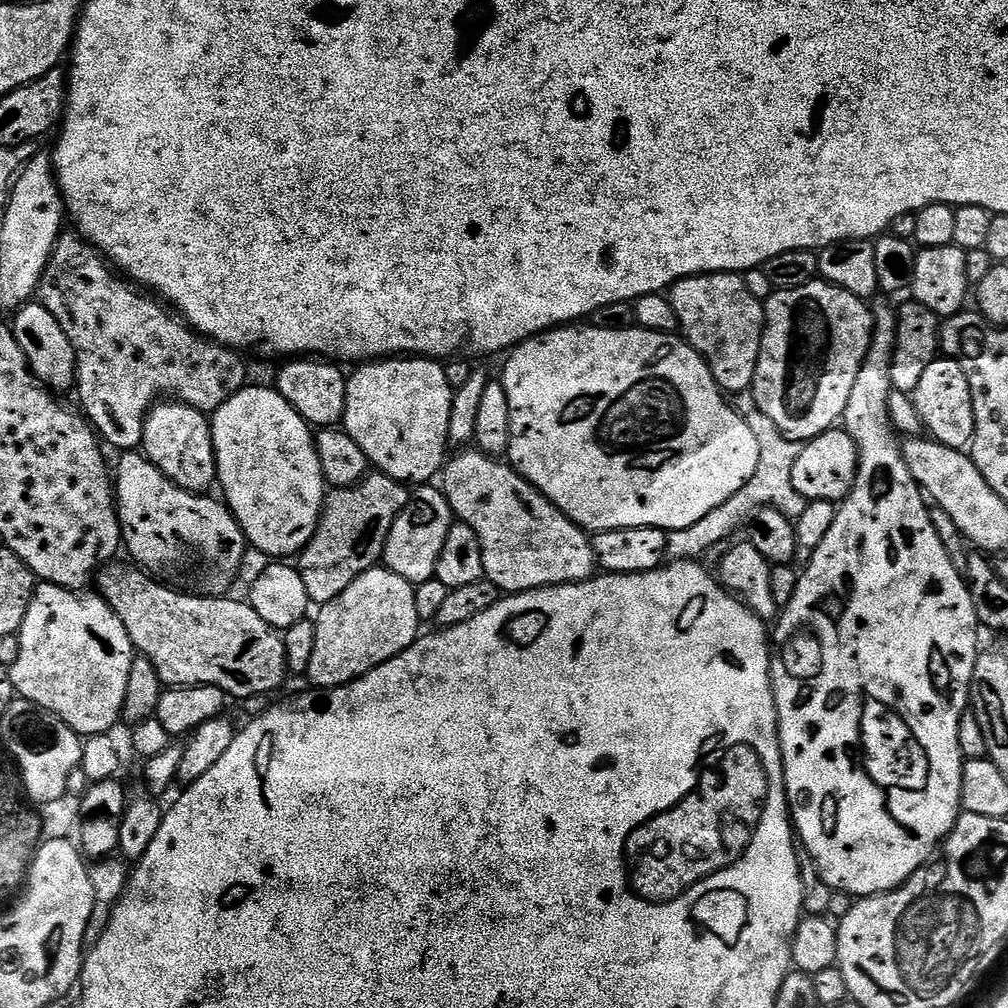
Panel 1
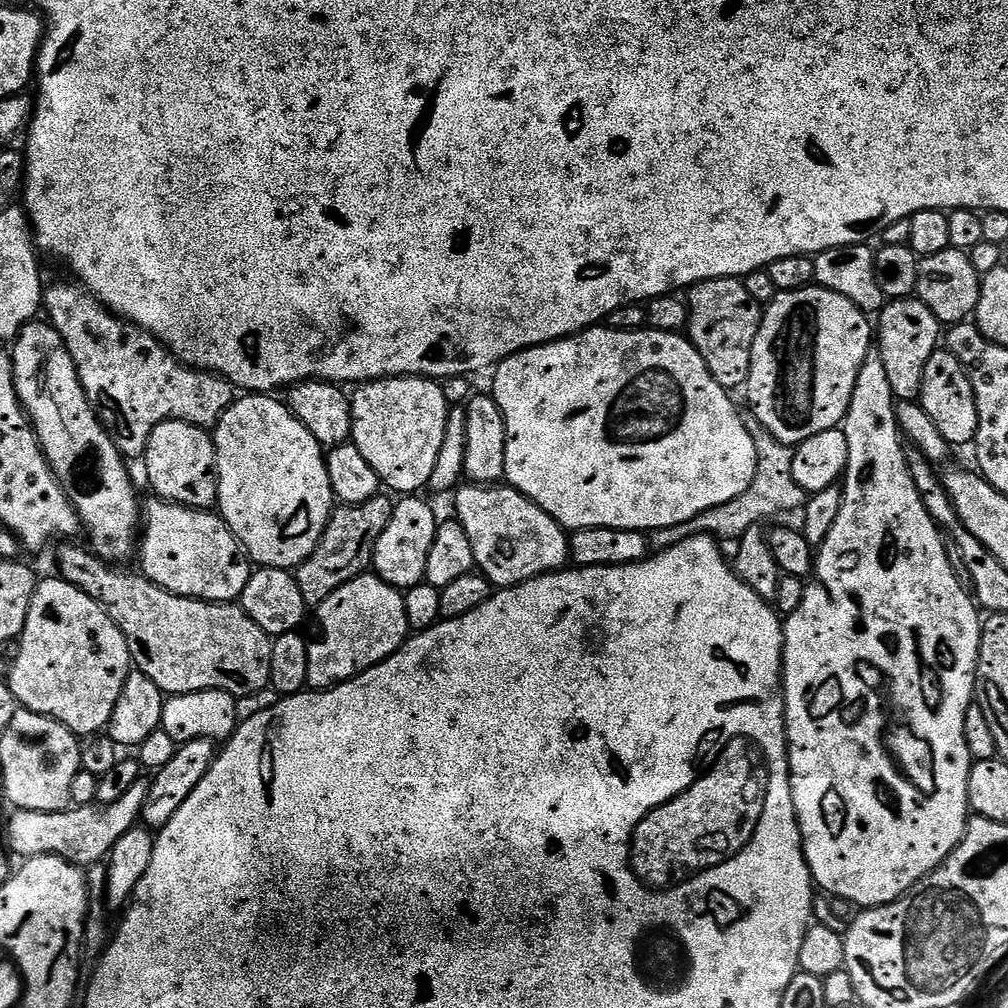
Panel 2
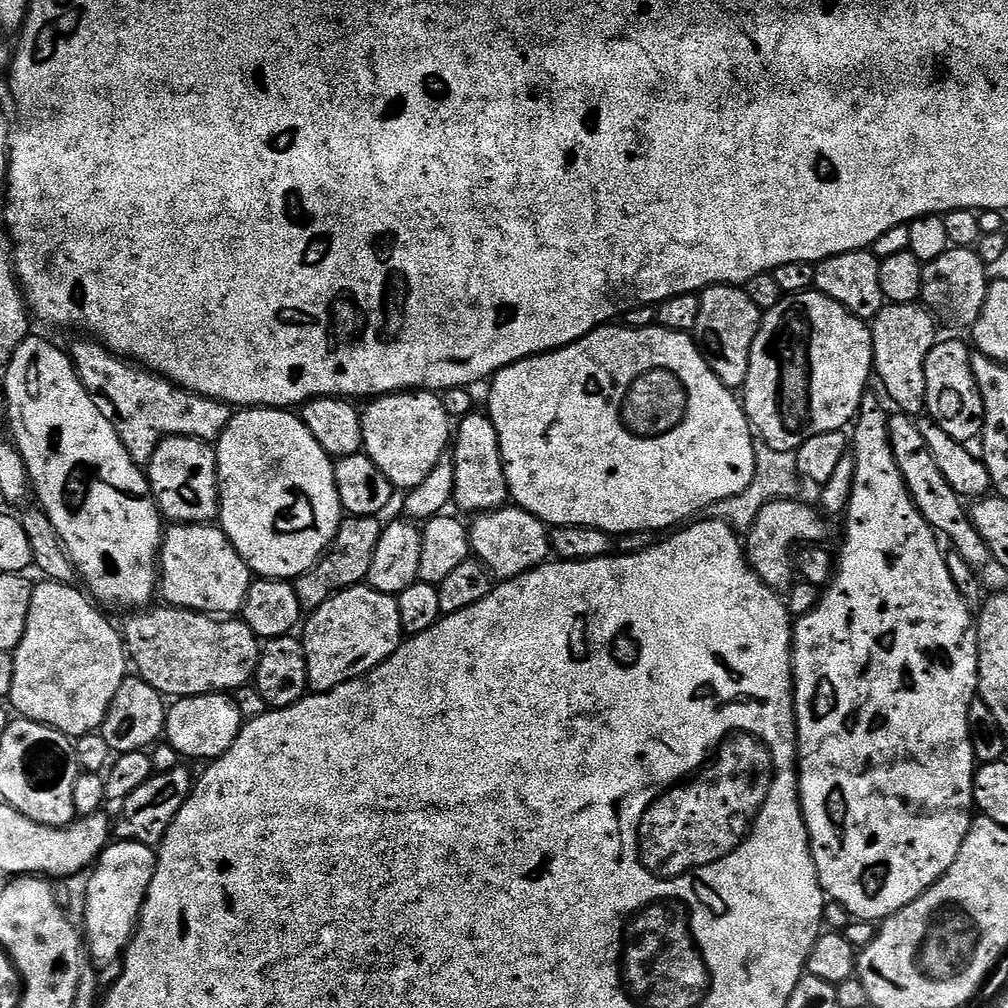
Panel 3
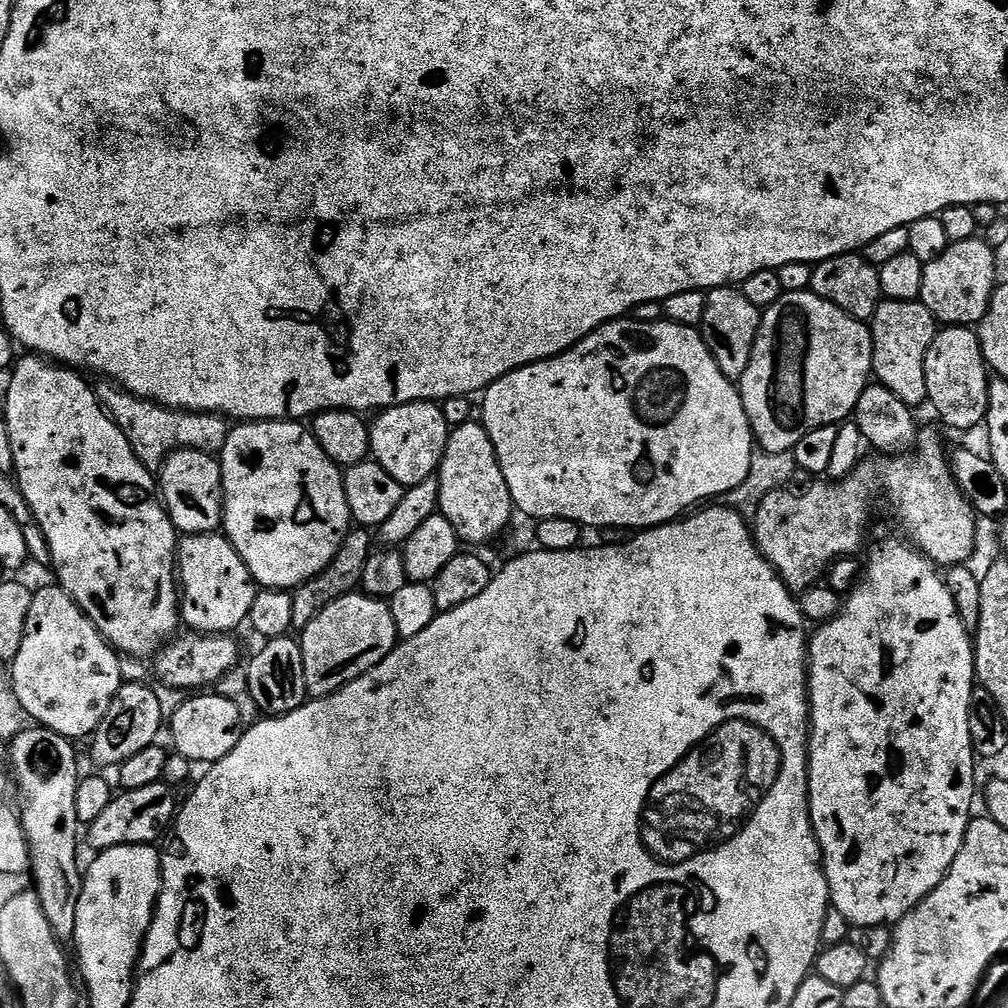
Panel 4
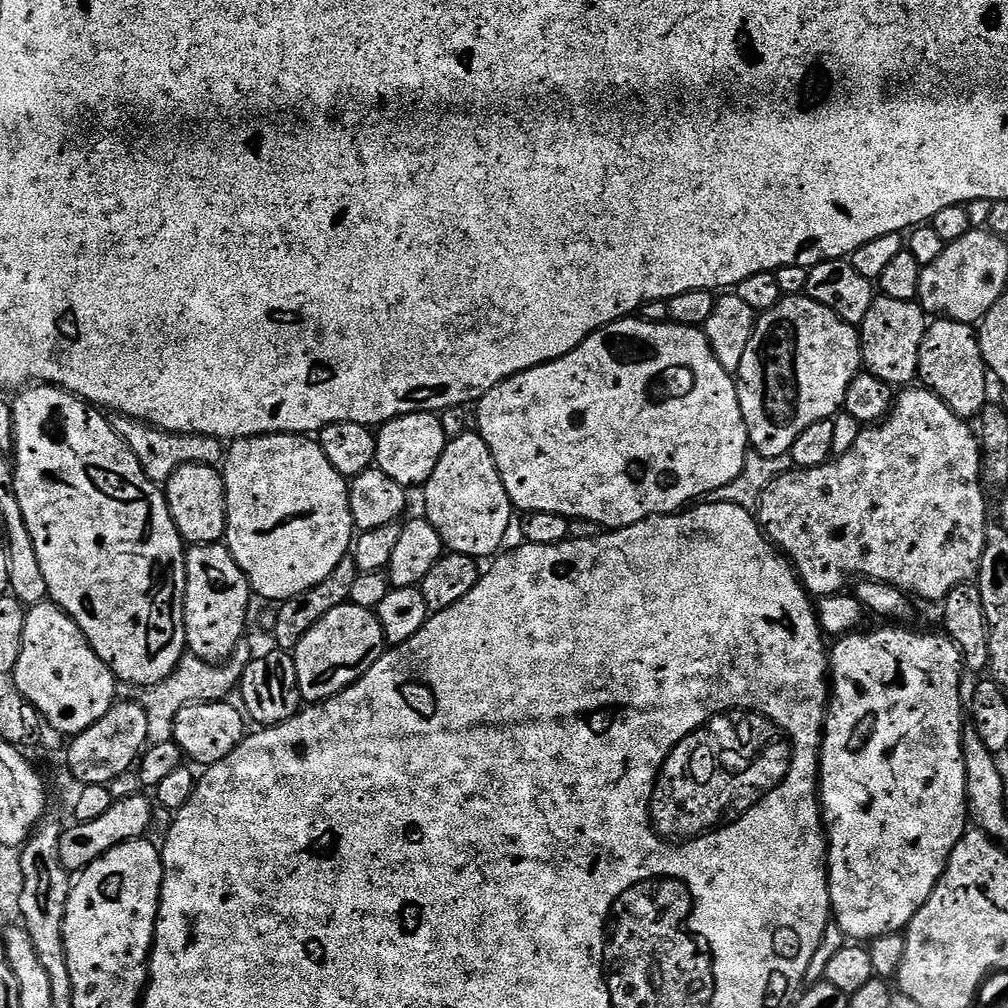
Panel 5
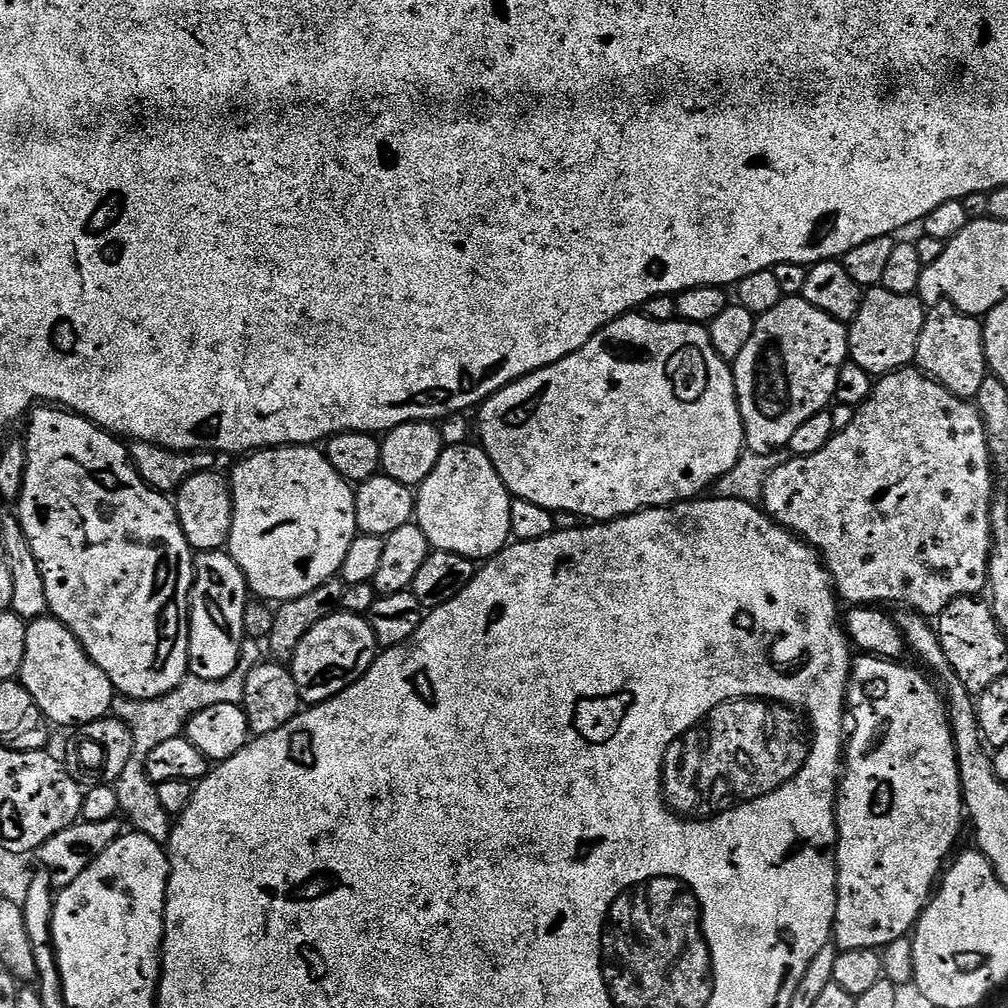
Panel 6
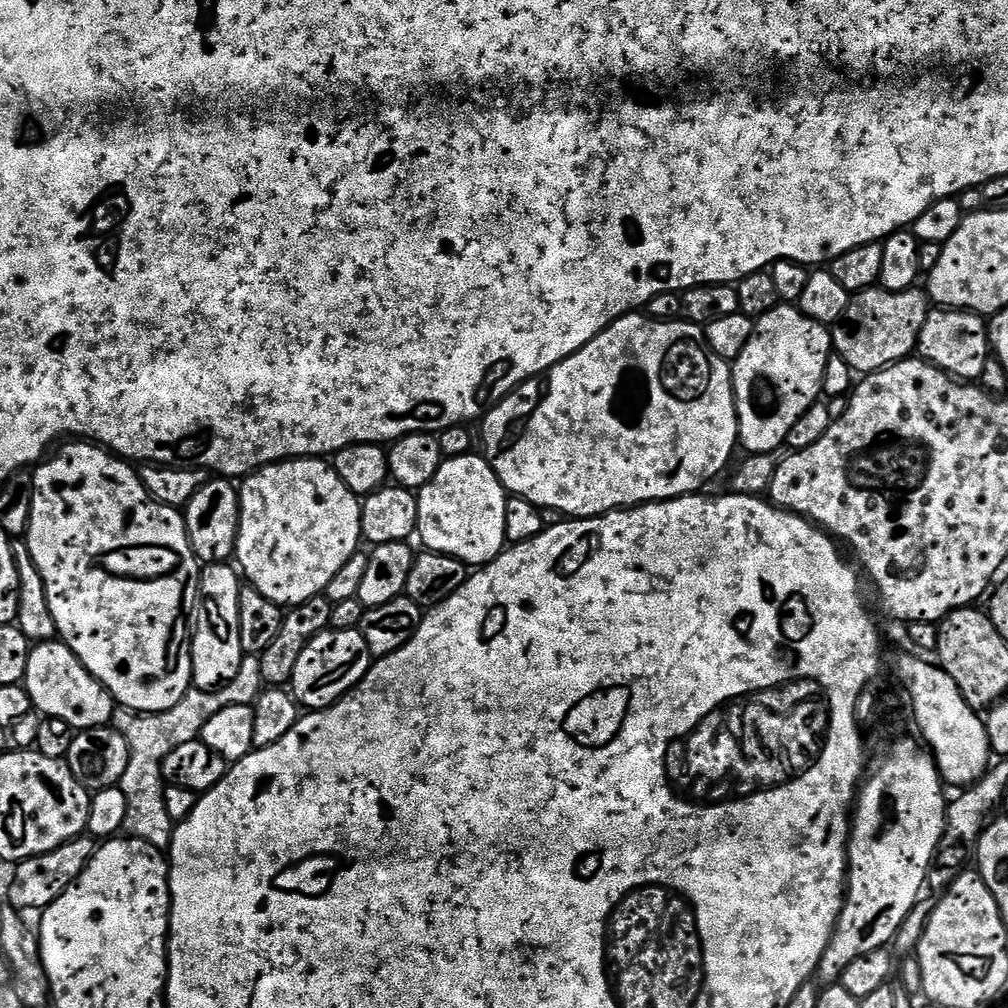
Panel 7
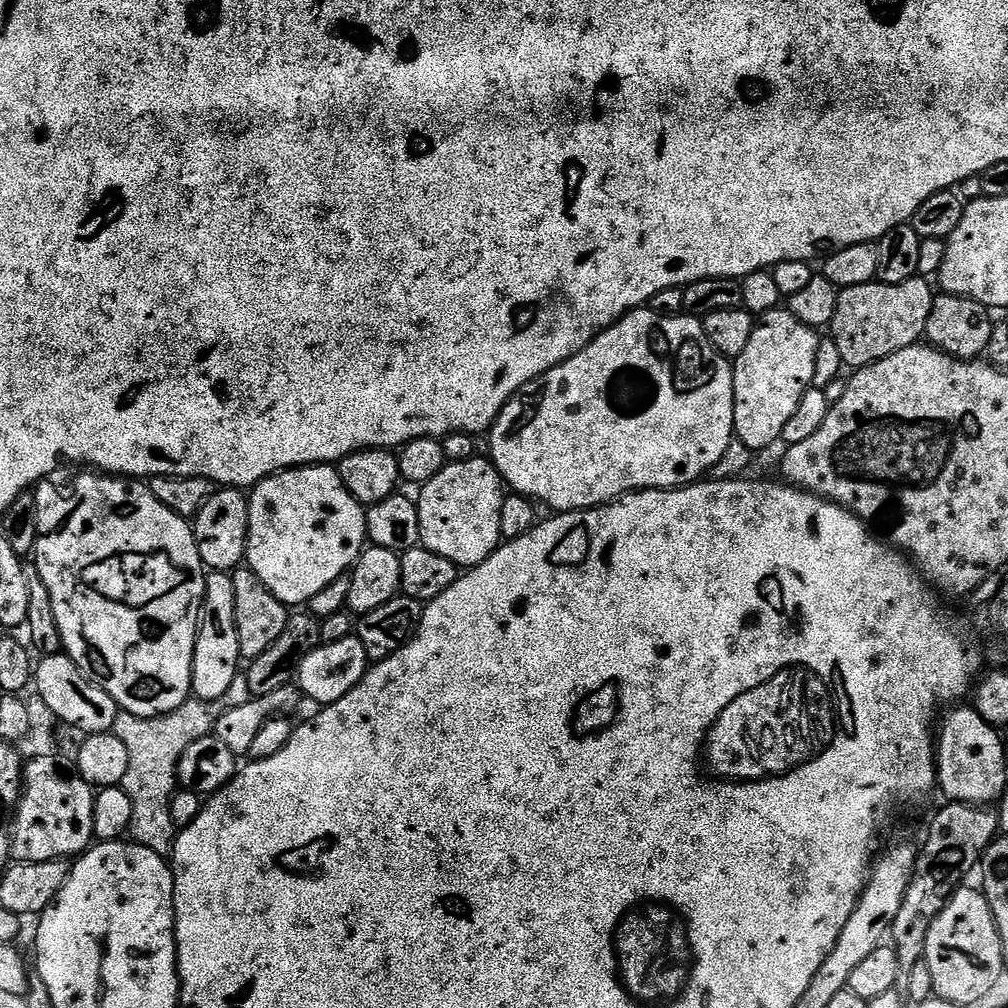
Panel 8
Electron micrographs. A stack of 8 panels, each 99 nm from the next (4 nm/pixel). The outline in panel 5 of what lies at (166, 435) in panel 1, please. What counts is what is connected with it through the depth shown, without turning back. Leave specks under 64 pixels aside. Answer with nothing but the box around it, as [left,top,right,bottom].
[166,464,228,545]

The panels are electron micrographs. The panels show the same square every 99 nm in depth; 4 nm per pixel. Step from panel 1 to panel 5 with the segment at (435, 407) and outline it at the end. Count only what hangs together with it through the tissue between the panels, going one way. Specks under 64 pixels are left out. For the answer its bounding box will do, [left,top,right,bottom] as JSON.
[375,412,449,489]

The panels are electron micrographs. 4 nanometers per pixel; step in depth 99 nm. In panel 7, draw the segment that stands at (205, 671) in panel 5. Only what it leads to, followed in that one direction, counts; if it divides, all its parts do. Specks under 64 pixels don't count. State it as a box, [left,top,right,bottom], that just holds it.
[111,656,264,822]

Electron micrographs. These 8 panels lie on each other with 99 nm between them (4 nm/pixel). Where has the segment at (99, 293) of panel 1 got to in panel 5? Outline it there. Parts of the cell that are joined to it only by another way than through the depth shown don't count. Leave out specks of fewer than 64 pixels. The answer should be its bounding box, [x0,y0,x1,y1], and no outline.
[111,414,226,485]

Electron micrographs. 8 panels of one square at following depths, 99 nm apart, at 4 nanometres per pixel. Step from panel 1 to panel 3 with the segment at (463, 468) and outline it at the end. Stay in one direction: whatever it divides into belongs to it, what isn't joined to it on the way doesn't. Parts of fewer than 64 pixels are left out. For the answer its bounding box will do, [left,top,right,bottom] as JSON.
[470,506,550,581]

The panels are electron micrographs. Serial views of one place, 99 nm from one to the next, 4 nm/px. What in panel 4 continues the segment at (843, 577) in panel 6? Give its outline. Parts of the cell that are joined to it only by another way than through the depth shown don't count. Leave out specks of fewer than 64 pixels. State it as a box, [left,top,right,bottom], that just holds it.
[754,428,978,594]

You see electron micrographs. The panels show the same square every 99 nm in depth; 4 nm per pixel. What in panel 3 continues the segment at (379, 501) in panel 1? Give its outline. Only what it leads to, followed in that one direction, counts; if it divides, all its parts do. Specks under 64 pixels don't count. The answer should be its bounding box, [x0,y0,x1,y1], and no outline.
[294,516,381,613]

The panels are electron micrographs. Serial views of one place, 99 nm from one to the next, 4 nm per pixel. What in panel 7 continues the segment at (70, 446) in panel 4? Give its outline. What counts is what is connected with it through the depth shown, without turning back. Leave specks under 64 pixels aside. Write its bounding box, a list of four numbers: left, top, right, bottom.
[26,442,202,714]

